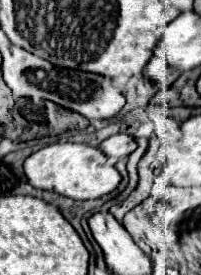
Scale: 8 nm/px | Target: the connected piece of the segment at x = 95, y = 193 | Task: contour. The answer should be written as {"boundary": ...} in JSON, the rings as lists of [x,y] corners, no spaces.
{"boundary":[[[53,143],[25,159],[25,175],[33,187],[47,189],[71,199],[99,199],[115,191],[121,183],[119,171],[107,161],[101,149],[83,143]]]}

